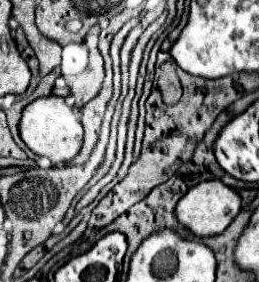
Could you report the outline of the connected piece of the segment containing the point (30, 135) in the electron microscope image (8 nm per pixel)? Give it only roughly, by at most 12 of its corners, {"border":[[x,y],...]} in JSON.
{"border":[[53,96],[37,98],[19,122],[21,140],[53,164],[83,146],[81,118]]}

